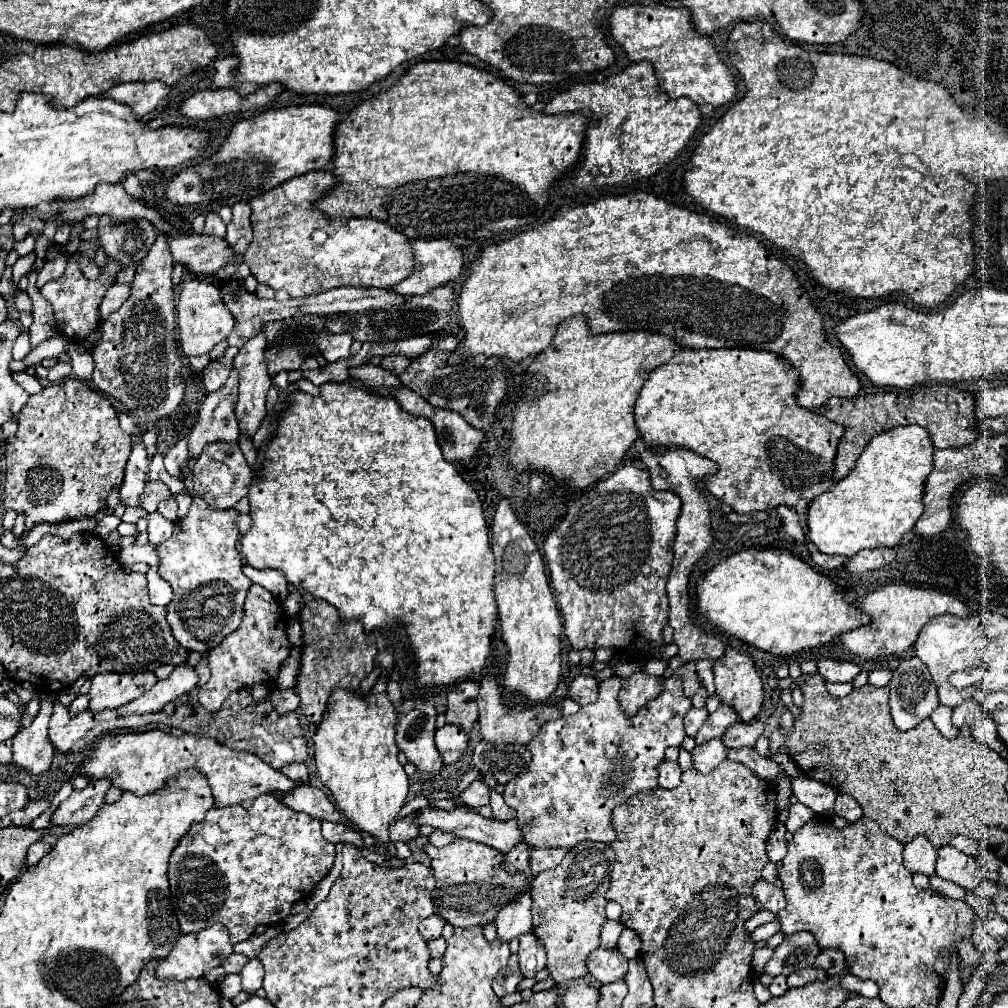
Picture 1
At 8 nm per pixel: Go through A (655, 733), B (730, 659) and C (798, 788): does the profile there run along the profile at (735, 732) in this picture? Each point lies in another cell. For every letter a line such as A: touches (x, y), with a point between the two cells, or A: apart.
A: apart
B: touches (747, 721)
C: apart

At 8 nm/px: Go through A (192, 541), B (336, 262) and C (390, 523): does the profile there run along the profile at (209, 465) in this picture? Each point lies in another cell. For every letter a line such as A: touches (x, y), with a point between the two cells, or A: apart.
A: touches (210, 504)
B: apart
C: touches (250, 483)

